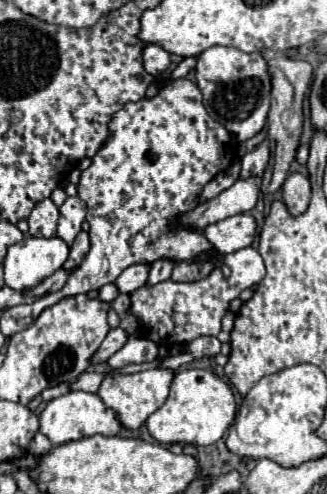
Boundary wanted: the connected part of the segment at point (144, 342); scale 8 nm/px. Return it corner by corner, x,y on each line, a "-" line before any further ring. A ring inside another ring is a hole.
129,337
129,341
113,357
109,357
107,363
113,369
119,369
129,363
153,361
155,357
157,357
157,343
153,343
151,339
143,339
143,337

